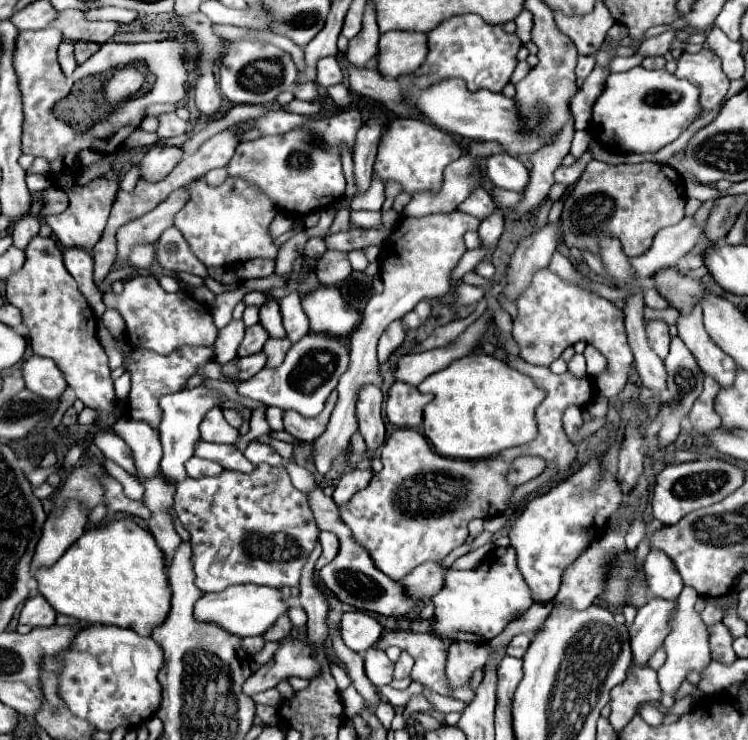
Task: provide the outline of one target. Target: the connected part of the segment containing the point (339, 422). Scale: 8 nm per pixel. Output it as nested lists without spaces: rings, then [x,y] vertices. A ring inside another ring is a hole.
[[[458,211],[452,213],[434,213],[424,217],[404,217],[396,225],[396,233],[382,245],[380,251],[380,277],[384,281],[384,293],[378,297],[372,297],[362,313],[362,323],[356,329],[356,333],[350,339],[350,365],[348,371],[340,377],[338,385],[338,403],[332,411],[330,423],[326,431],[314,441],[314,463],[318,473],[328,473],[332,465],[332,457],[336,453],[342,453],[348,449],[350,437],[354,431],[358,431],[356,425],[356,397],[358,391],[372,383],[382,383],[382,377],[378,373],[378,359],[376,359],[376,343],[382,331],[388,327],[390,321],[404,317],[408,311],[414,309],[414,305],[426,297],[442,297],[450,291],[450,277],[454,267],[458,265],[460,257],[466,253],[464,245],[464,233],[478,231],[480,219],[472,215],[464,215]]]

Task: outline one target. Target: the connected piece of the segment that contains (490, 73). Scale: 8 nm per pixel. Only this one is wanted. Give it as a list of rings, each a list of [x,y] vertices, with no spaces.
[[[466,13],[450,17],[448,21],[440,23],[436,29],[428,31],[428,55],[426,61],[416,69],[414,85],[424,89],[432,83],[444,79],[464,79],[470,91],[490,89],[502,91],[504,85],[510,81],[510,75],[516,67],[516,53],[522,41],[516,35],[508,35],[502,25],[490,25],[482,17]]]

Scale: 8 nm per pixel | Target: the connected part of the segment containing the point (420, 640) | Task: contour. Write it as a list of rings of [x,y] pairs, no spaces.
[[[386,631],[380,637],[376,647],[386,651],[392,645],[396,645],[402,651],[408,651],[412,655],[412,659],[414,659],[414,669],[412,669],[412,675],[410,675],[412,681],[418,681],[418,683],[430,687],[432,691],[436,691],[440,695],[450,695],[450,697],[456,697],[456,699],[466,701],[466,703],[470,703],[474,699],[474,693],[472,693],[472,689],[468,685],[462,687],[462,689],[456,689],[456,691],[452,691],[448,687],[448,679],[446,679],[446,673],[444,673],[444,667],[446,667],[446,647],[444,647],[444,643],[442,643],[442,639],[438,635],[434,635],[434,633],[414,633],[414,631]]]

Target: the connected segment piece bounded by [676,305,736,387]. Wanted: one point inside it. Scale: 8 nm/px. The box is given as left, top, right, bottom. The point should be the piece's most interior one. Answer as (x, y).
(713, 361)

